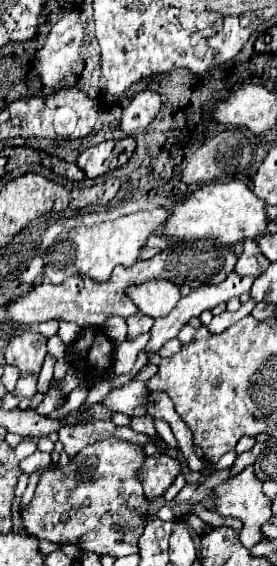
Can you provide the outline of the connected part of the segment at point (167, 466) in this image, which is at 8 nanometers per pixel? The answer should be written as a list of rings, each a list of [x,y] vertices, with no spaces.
[[[154,454],[154,456],[144,458],[144,464],[138,472],[138,478],[144,486],[144,496],[146,498],[162,496],[180,472],[182,472],[180,462],[172,456]]]

